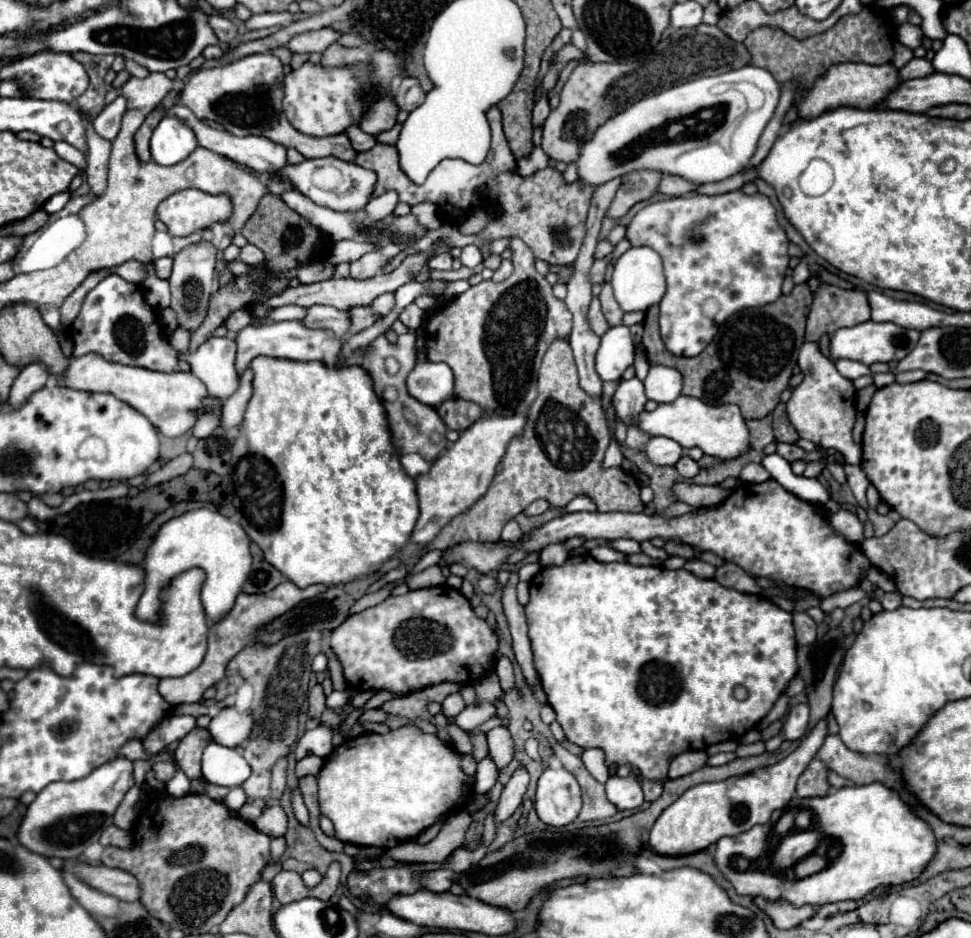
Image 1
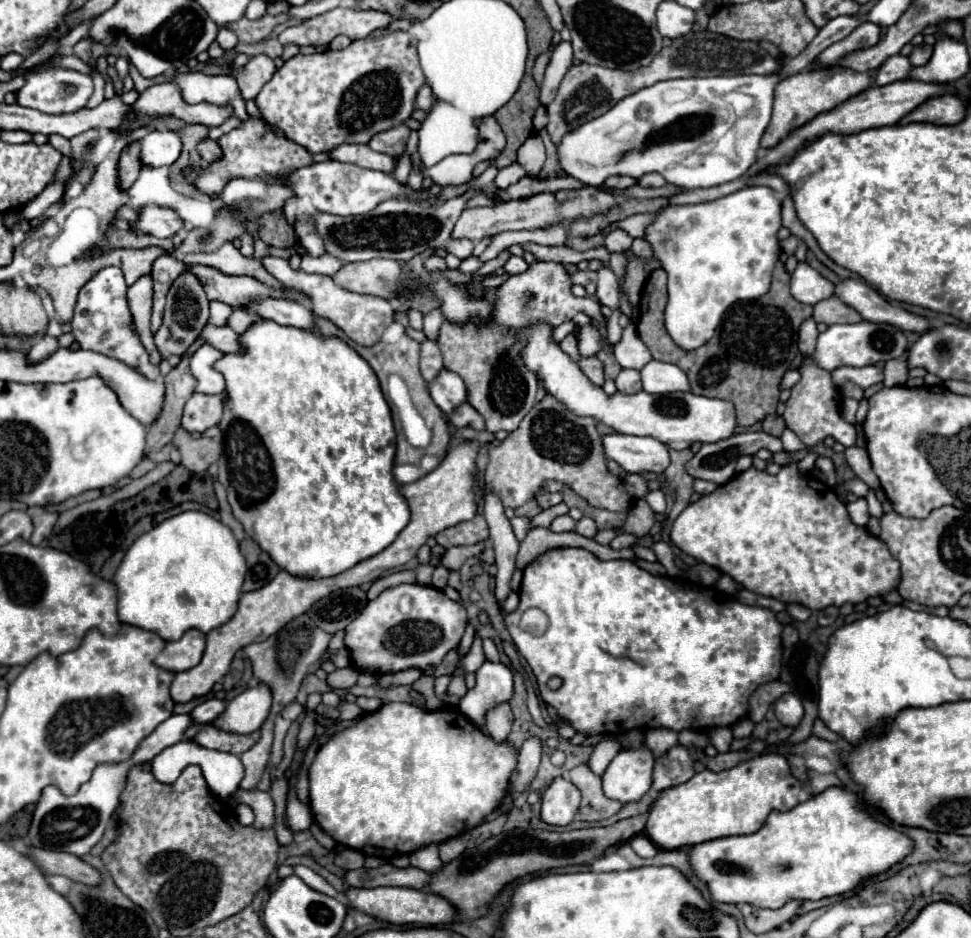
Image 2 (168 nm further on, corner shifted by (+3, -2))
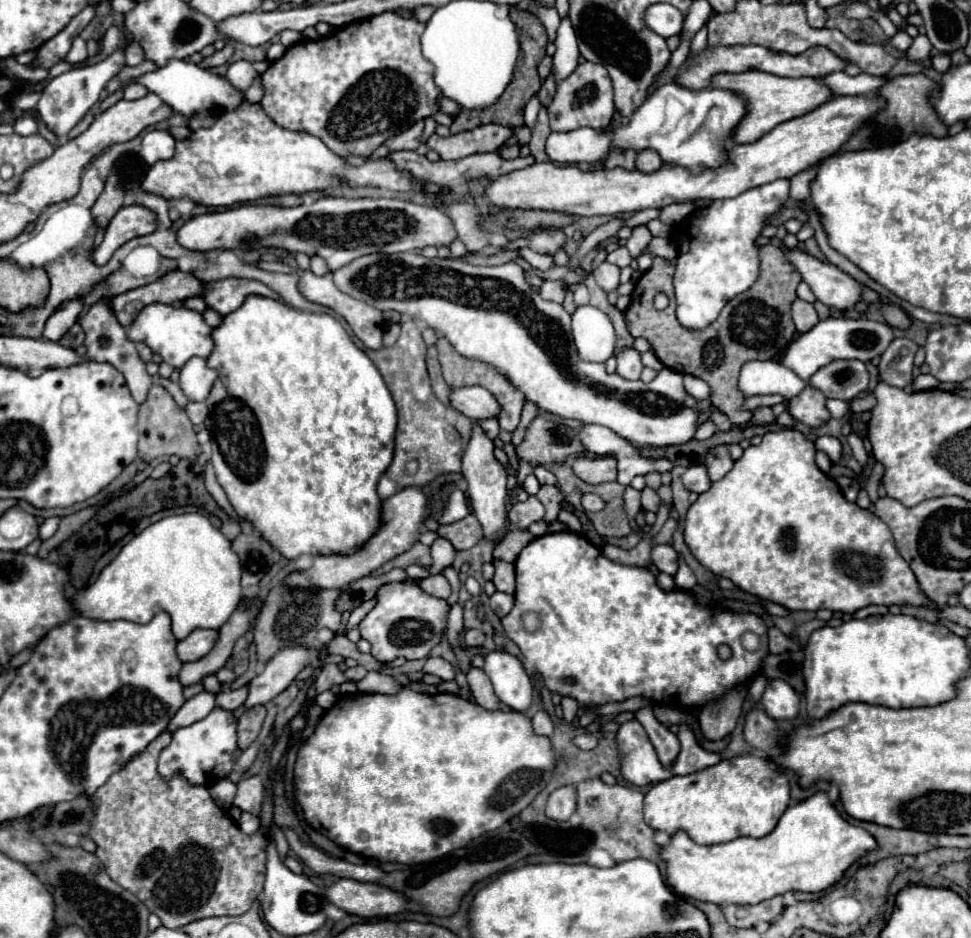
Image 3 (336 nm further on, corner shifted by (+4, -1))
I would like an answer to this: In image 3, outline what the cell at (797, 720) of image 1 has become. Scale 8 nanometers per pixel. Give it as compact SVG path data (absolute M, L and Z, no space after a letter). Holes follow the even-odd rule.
M769 679L763 691L763 709L775 721L793 719L799 709L799 699L793 687L783 679Z

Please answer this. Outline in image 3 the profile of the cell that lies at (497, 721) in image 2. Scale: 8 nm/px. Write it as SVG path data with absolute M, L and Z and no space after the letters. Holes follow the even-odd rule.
M469 667L469 671L467 671L467 683L469 683L469 689L471 689L471 693L473 693L473 699L479 703L479 705L483 705L485 709L503 709L503 711L511 711L507 705L503 705L497 697L495 697L495 693L493 693L493 687L491 687L491 681L489 681L489 677L485 675L485 671L483 669L479 669L479 667Z

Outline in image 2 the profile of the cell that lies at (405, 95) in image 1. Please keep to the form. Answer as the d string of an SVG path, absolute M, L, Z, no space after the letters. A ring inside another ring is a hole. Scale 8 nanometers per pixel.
M424 84L424 86L418 90L418 94L416 94L416 106L418 106L420 110L428 112L428 110L430 110L430 106L432 106L432 102L434 102L432 90L430 90L430 86L428 86L428 84Z

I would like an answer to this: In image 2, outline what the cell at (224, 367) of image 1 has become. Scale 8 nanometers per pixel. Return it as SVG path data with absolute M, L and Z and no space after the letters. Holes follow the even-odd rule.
M204 344L202 348L198 348L192 356L190 362L190 370L192 376L196 378L196 392L200 394L218 394L226 388L224 376L214 368L214 362L220 360L224 356L224 352L220 352L218 348Z

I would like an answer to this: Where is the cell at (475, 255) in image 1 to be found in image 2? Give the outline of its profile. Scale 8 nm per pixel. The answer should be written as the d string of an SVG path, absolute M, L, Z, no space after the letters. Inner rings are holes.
M466 196L446 200L438 208L392 198L386 202L380 202L374 210L370 210L368 214L356 216L356 218L316 212L316 228L320 230L320 236L324 238L326 252L342 258L344 262L362 262L362 260L372 260L372 258L392 258L398 262L406 262L412 256L422 254L426 246L444 248L450 254L458 256L460 260L466 260L472 256L474 242L466 238L454 240L450 236L452 226L456 224L464 208L466 208Z

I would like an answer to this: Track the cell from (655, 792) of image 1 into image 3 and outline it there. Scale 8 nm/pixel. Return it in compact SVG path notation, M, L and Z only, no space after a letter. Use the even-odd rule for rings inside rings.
M641 707L635 713L635 719L645 727L647 735L649 735L649 739L651 739L651 743L653 743L657 755L659 755L659 761L663 765L671 765L679 755L677 735L673 735L661 721L657 721L651 707Z

